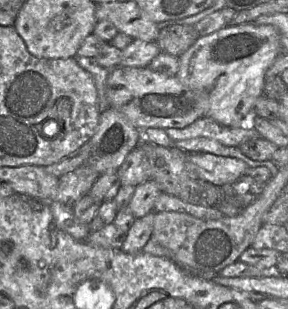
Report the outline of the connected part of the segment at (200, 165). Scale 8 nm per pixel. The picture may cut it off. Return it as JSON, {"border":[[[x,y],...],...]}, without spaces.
{"border":[[[189,153],[188,162],[191,173],[219,187],[231,187],[248,168],[239,159],[209,153]]]}

